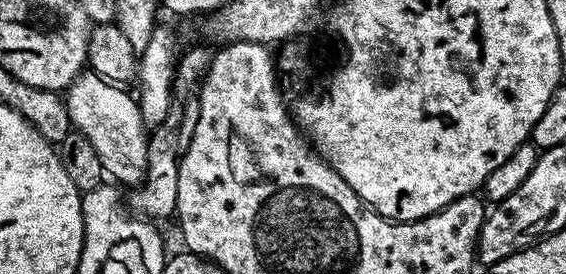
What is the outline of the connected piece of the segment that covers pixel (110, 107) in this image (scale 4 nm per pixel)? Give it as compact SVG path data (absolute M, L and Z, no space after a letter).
M87 70L66 89L65 99L74 131L84 135L93 144L104 173L120 185L136 186L142 183L146 174L149 132L143 123L136 97L130 96L127 91L126 87L113 84Z

